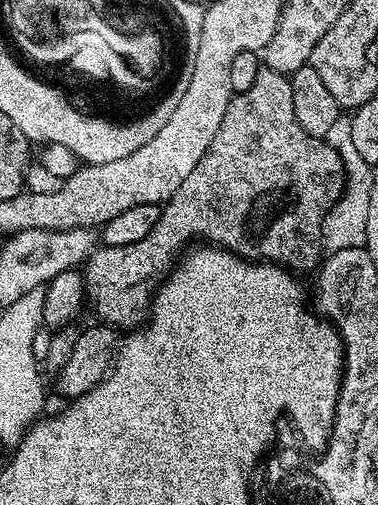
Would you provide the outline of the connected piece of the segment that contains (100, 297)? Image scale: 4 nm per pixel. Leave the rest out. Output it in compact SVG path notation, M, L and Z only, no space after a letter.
M261 66L250 89L246 89L246 93L233 94L226 117L222 117L222 125L218 125L218 133L214 133L214 141L210 141L202 161L194 165L186 181L178 185L178 193L163 204L160 220L152 232L142 237L142 241L134 241L134 245L97 246L88 262L83 264L87 302L92 302L101 324L113 329L141 326L151 308L158 284L176 266L191 239L207 241L249 261L274 263L296 273L308 271L312 266L315 268L322 259L320 238L324 218L328 216L332 204L344 194L345 186L342 157L338 157L336 150L321 136L306 133L306 129L298 125L291 78Z

